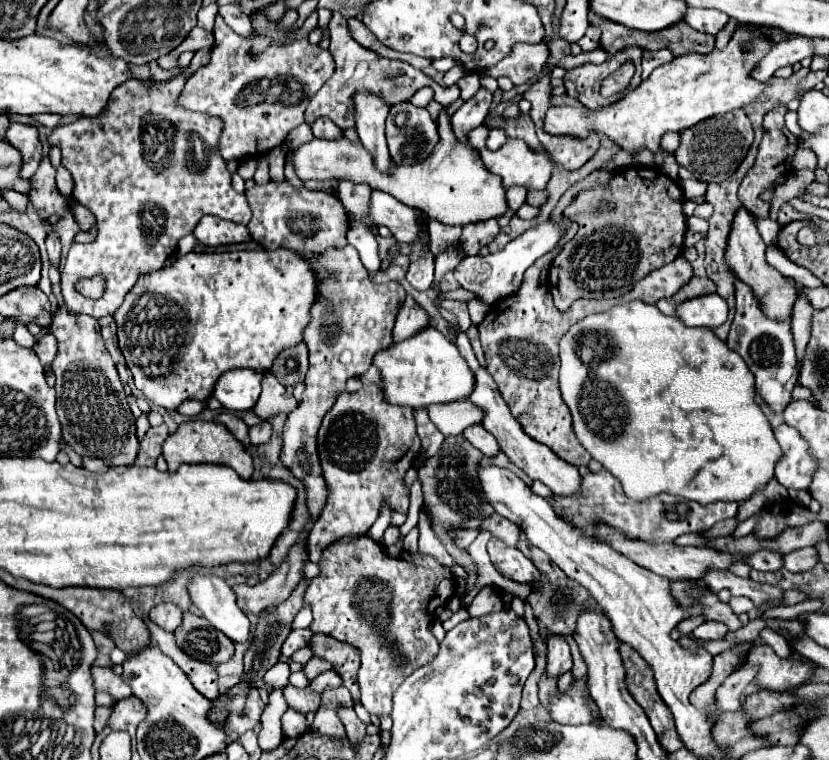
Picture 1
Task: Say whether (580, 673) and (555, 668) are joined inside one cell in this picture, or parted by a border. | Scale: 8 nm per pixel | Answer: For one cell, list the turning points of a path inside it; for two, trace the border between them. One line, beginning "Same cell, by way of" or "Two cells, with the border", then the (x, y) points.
Two cells, with the border (562, 635), (562, 637), (567, 641), (567, 644), (570, 646), (570, 651), (572, 654), (571, 671)

